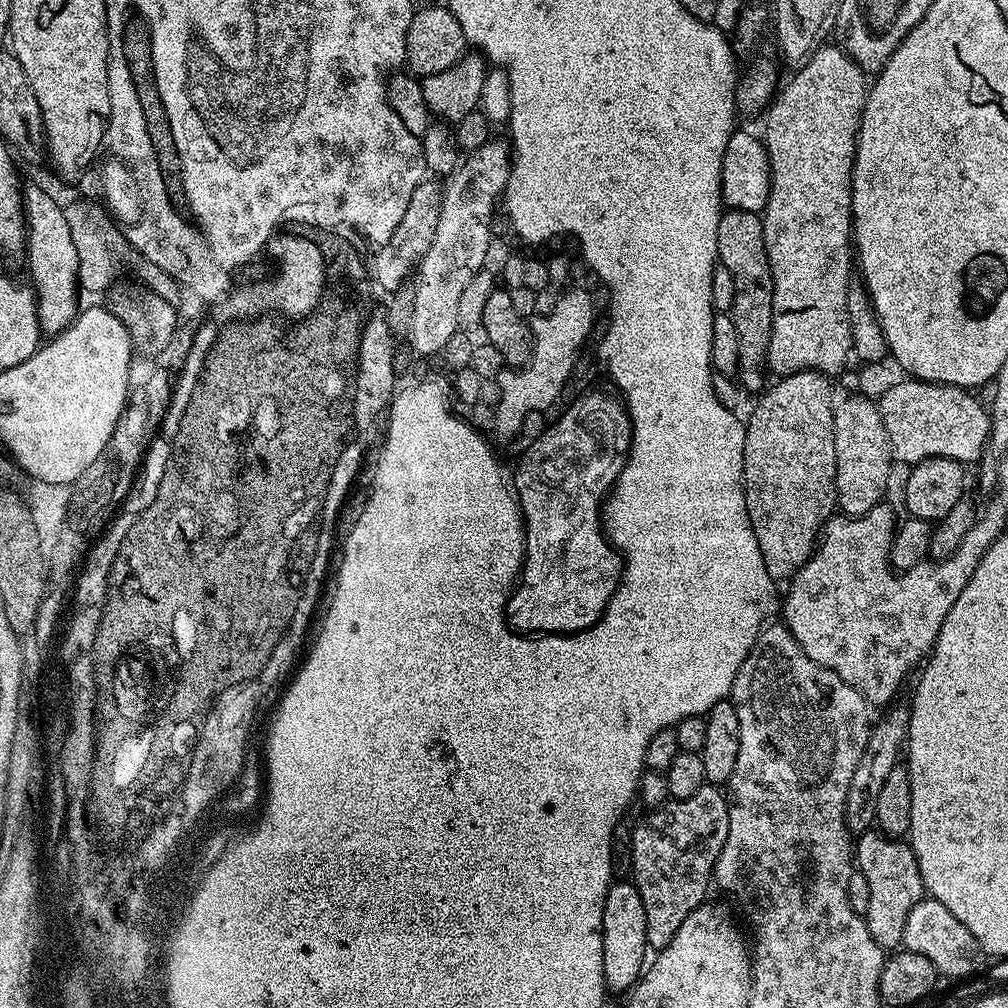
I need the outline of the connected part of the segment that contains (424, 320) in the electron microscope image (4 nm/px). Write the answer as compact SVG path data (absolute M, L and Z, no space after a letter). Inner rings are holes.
M489 140L478 150L474 150L473 154L473 160L465 157L468 164L464 165L456 180L453 180L452 188L444 188L442 218L438 218L434 242L430 242L430 250L426 250L426 254L418 261L418 271L414 276L416 296L410 343L416 351L415 355L420 358L430 357L430 351L439 348L448 339L448 333L452 332L448 323L453 321L451 311L456 306L460 288L463 283L475 281L481 275L486 260L482 244L489 240L490 230L483 224L484 216L491 214L496 200L498 202L508 186L511 147L505 141ZM458 227L465 229L464 252L457 251L462 238Z

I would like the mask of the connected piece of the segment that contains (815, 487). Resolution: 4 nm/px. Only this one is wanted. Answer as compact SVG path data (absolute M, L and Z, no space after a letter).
M795 372L789 376L779 377L777 384L769 383L763 389L767 397L764 403L755 401L753 412L746 416L744 430L744 497L746 498L746 510L750 518L750 526L754 530L754 538L758 538L758 546L764 555L766 570L772 575L773 581L787 581L796 575L796 571L812 555L821 535L822 529L832 519L838 508L836 498L836 455L834 454L834 430L828 432L828 403L834 400L834 393L830 385L829 377L820 372Z

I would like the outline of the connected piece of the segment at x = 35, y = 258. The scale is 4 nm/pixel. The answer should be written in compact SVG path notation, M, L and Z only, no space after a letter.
M36 184L23 187L23 215L26 227L26 255L33 291L37 295L36 313L41 331L48 336L64 332L78 314L78 256L72 242L64 206Z

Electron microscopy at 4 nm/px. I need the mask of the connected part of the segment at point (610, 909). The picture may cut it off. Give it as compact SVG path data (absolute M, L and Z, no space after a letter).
M614 882L608 887L606 902L602 910L602 970L604 983L621 994L627 993L640 979L649 955L646 938L646 910L635 884Z

